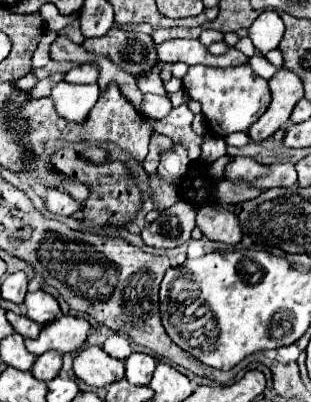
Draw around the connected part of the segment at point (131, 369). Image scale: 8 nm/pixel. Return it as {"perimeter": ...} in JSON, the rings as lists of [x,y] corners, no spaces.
{"perimeter":[[[132,354],[126,362],[126,380],[134,386],[148,386],[152,380],[152,372],[156,368],[156,360],[148,354]]]}

